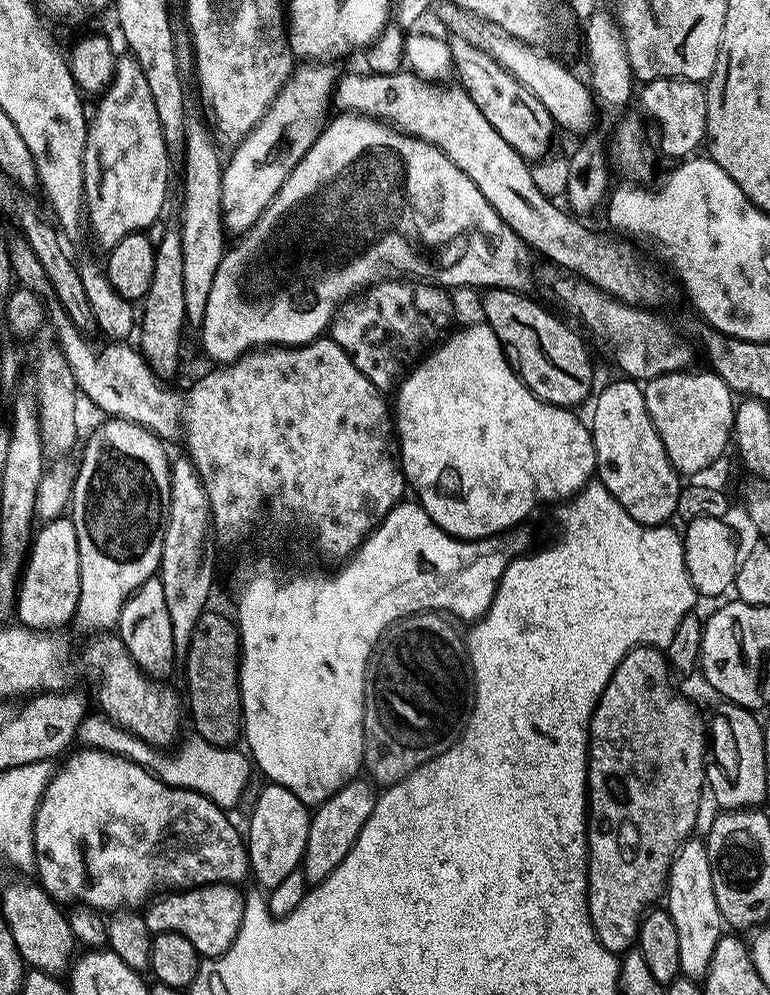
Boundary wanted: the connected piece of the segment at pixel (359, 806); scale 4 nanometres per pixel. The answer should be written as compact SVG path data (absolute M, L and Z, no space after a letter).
M357 778L346 782L346 786L338 790L338 794L315 805L308 822L308 837L302 861L304 881L307 884L310 886L321 884L340 865L342 858L350 854L362 826L366 826L374 810L377 799L378 792L373 781L368 778Z

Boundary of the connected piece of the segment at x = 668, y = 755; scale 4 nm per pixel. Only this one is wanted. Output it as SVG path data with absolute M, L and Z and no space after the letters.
M641 646L639 648L631 648L629 652L622 658L622 662L614 670L614 674L610 678L610 682L606 686L606 690L600 695L600 700L596 703L596 708L592 712L592 718L588 721L588 913L592 919L592 925L596 931L596 937L602 942L602 946L606 946L606 950L617 954L623 954L637 943L637 936L640 932L640 924L646 915L646 909L655 905L656 899L661 899L662 893L665 891L668 882L668 871L672 865L672 858L676 851L679 850L681 844L693 835L692 827L696 824L696 815L700 812L700 795L706 792L706 720L700 717L700 712L687 700L684 696L672 692L672 684L668 681L670 677L670 665L666 659L665 653L659 648L650 648Z

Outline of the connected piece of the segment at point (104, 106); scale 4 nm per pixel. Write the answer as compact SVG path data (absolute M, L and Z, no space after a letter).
M130 54L121 55L115 61L112 79L99 99L88 126L88 137L84 139L84 211L93 238L104 250L110 250L131 232L144 232L161 219L160 211L168 196L170 153L164 146L161 122L154 100L150 98L145 75Z

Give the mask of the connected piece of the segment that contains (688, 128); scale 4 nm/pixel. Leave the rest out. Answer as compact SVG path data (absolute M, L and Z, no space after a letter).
M661 78L647 81L639 89L640 108L656 123L660 131L660 148L668 156L688 158L697 151L696 147L705 143L706 98L704 88L695 80L670 80Z

